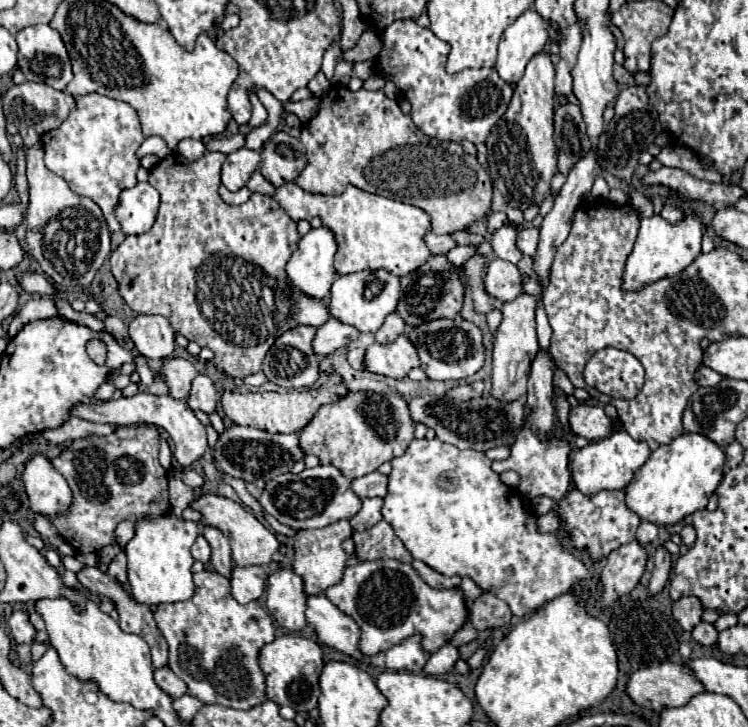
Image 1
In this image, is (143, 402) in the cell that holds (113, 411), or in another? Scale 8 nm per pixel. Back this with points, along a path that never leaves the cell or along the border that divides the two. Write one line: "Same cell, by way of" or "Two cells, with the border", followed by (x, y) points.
Same cell, by way of (129, 403)

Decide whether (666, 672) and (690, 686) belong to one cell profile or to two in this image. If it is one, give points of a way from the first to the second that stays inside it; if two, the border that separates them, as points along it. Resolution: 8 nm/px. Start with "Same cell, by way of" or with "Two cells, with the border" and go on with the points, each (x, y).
Same cell, by way of (678, 680)

